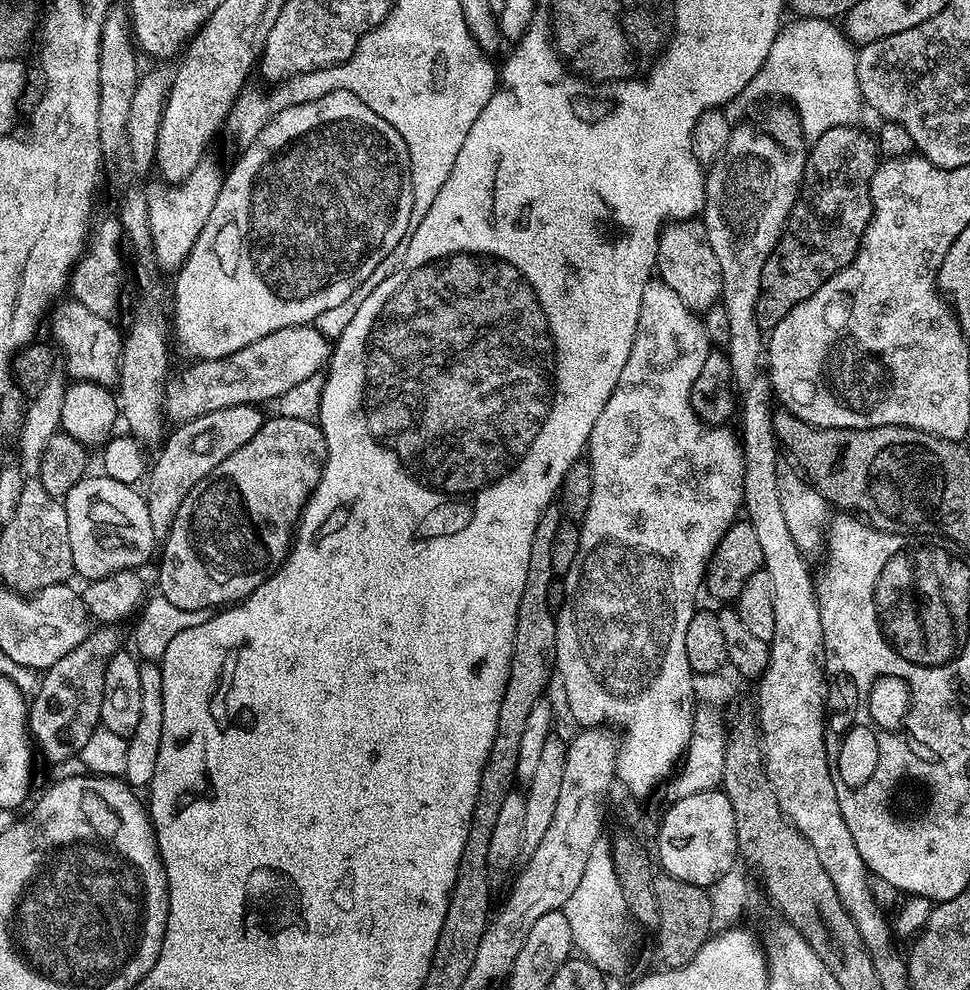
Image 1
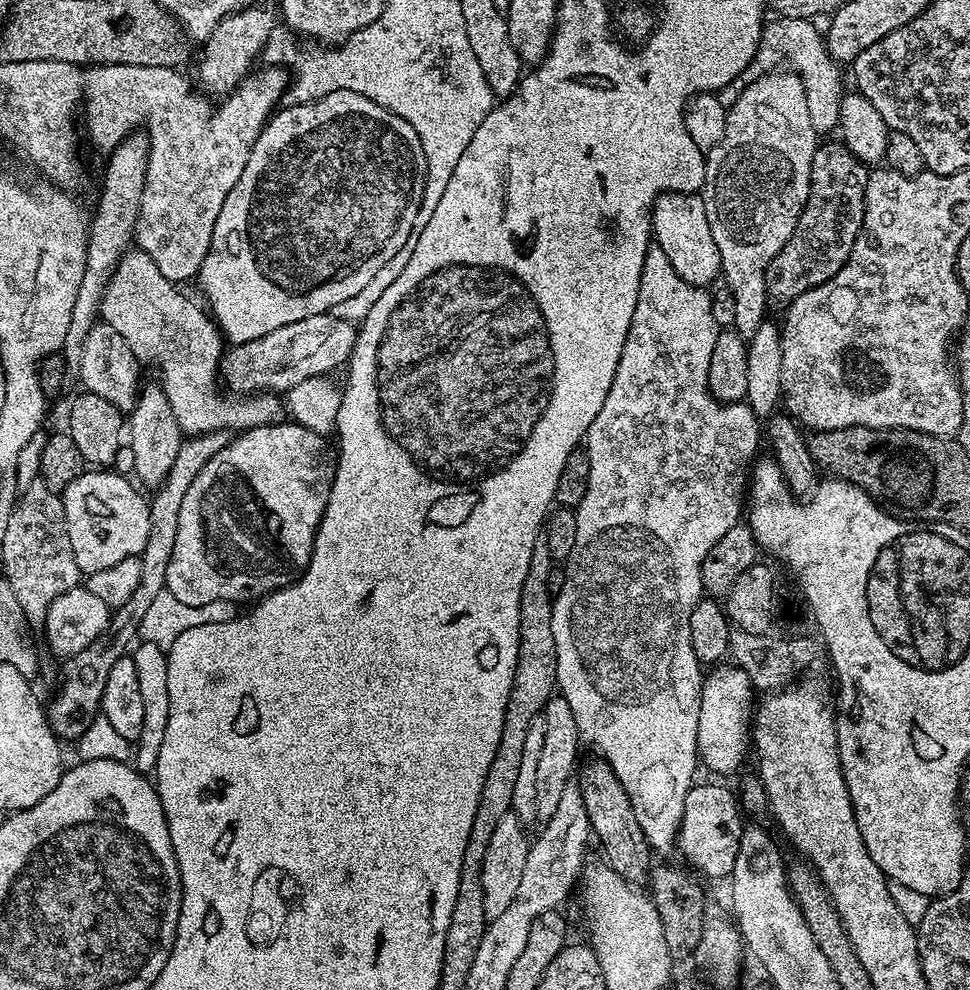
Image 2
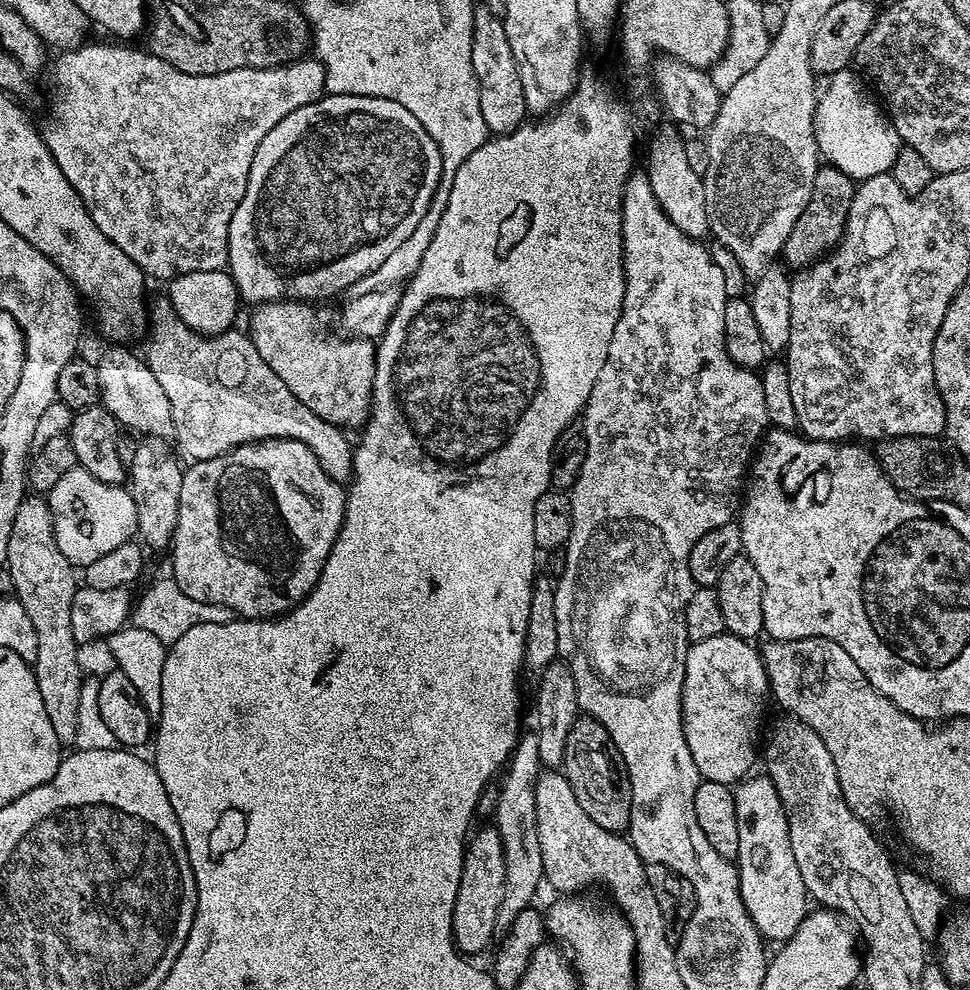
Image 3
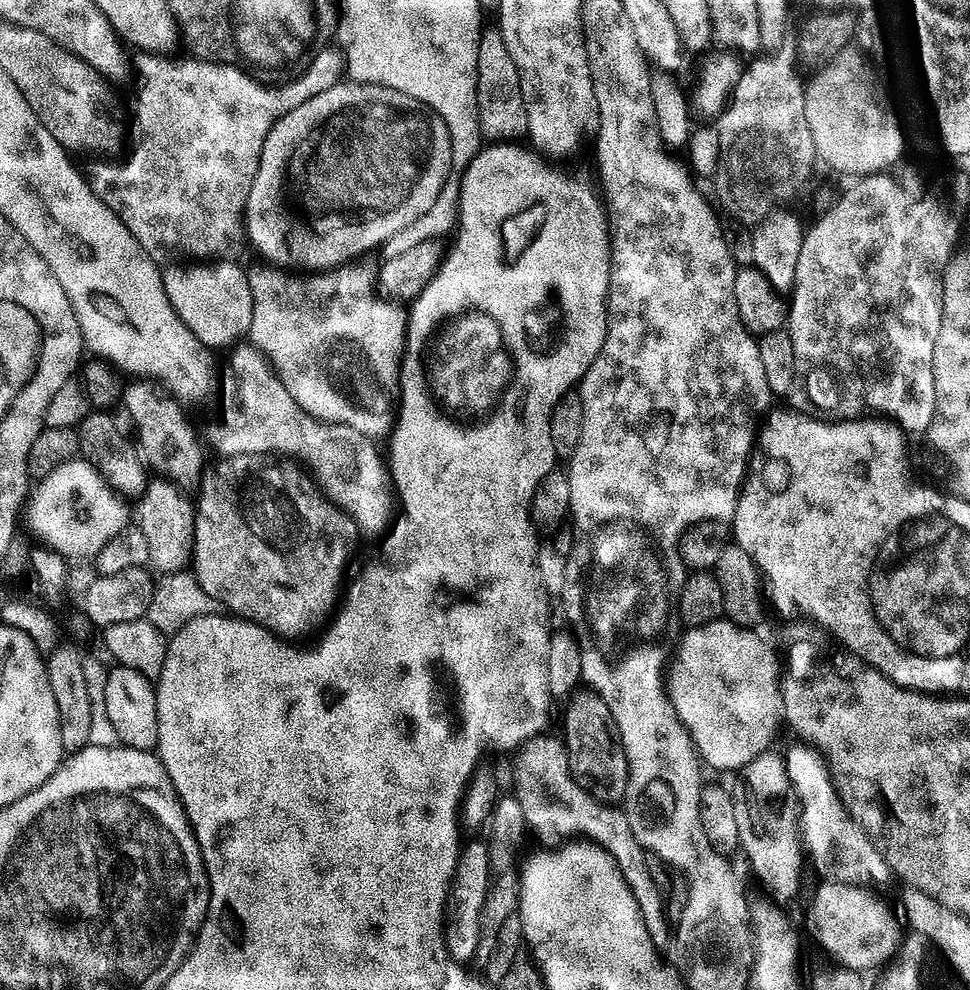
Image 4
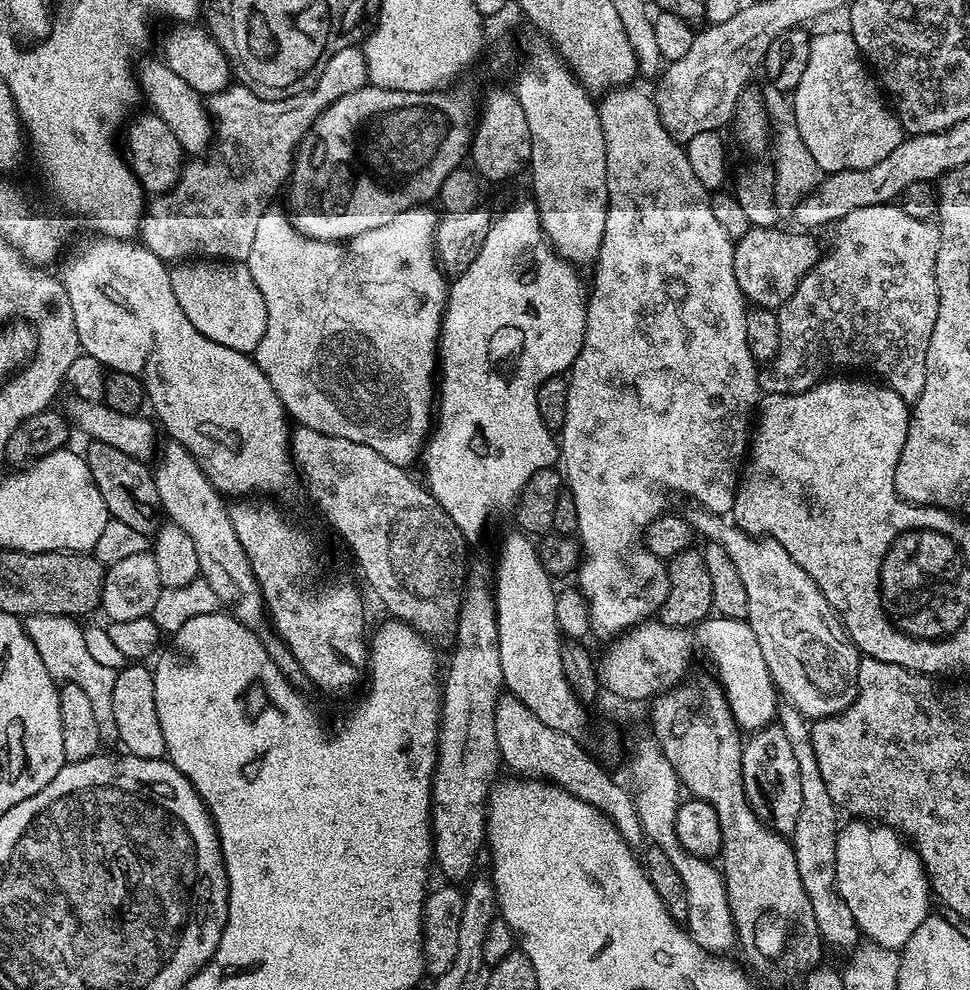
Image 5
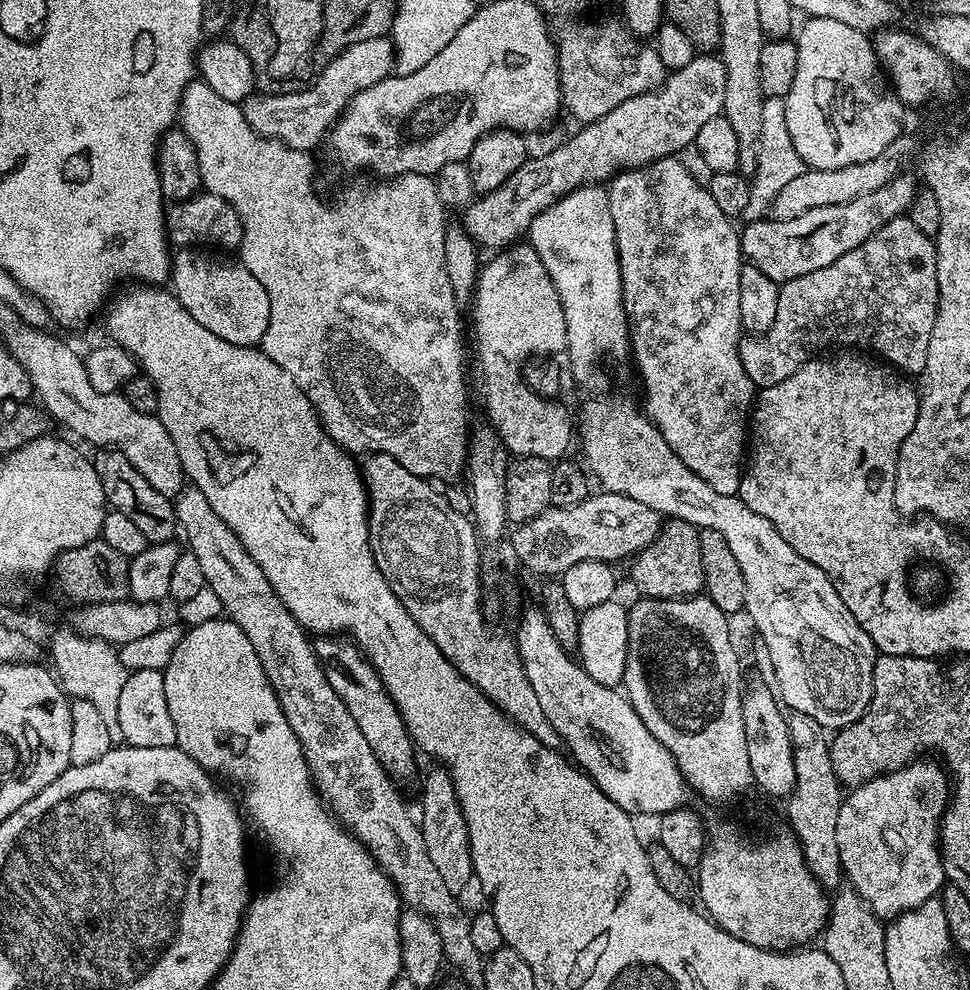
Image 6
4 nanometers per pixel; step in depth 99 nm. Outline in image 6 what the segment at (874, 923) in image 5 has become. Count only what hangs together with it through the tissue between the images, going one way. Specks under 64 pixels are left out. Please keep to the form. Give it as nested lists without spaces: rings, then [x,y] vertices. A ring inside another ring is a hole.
[[[917,758],[912,763],[900,768],[897,772],[881,774],[868,780],[865,784],[851,789],[841,799],[838,810],[838,854],[840,855],[840,867],[847,883],[855,888],[860,897],[872,907],[875,916],[881,918],[895,918],[910,908],[922,906],[928,900],[933,899],[945,887],[944,862],[940,859],[940,825],[950,803],[950,776],[943,763],[931,764],[928,758]]]

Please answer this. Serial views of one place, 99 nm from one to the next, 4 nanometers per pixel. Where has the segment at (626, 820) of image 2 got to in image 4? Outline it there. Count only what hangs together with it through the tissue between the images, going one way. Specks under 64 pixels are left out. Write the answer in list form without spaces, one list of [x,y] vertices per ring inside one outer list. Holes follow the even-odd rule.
[[[580,686],[567,697],[564,708],[564,749],[568,755],[568,765],[572,776],[582,787],[591,792],[595,800],[601,802],[620,802],[628,785],[628,763],[624,747],[610,714],[610,706],[591,688]]]

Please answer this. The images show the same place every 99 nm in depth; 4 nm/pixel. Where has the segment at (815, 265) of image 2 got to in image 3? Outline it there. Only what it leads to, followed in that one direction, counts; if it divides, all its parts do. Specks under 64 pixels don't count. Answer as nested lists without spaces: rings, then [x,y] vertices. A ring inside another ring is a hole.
[[[831,166],[817,167],[810,202],[806,202],[806,210],[802,210],[802,218],[794,222],[794,230],[790,230],[790,238],[786,238],[784,243],[782,260],[785,260],[783,261],[785,265],[793,264],[793,269],[803,270],[827,256],[840,243],[840,239],[844,236],[850,202],[856,190],[857,185],[849,176],[842,174],[842,170]]]

